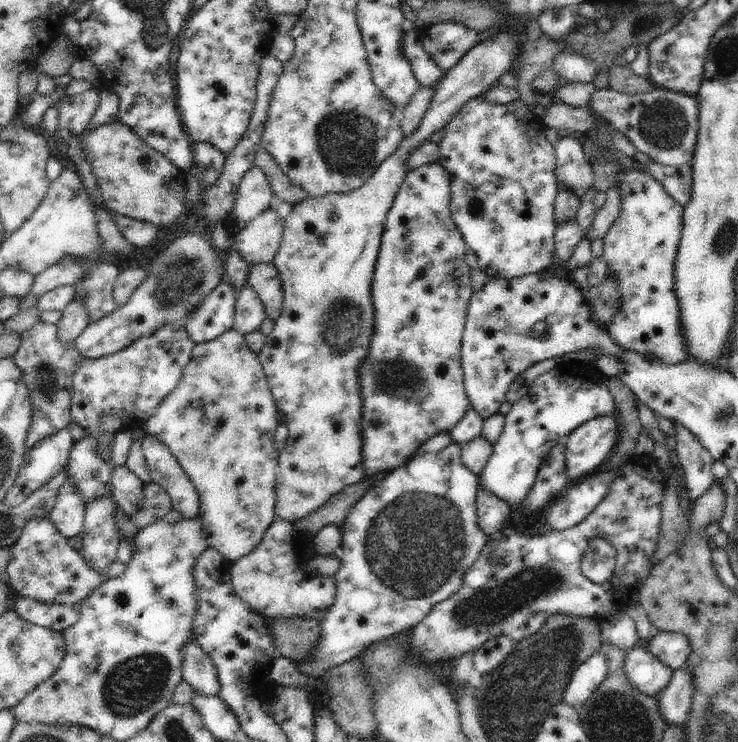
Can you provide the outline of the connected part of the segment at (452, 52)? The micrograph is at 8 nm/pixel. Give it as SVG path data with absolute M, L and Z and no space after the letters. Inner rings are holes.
M456 21L438 23L421 35L423 49L444 72L454 68L476 43L483 40L475 30Z

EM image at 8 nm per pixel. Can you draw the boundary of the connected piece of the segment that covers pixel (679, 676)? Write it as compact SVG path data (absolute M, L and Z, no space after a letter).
M688 667L676 669L670 684L658 695L659 713L670 726L683 726L692 704L694 685Z

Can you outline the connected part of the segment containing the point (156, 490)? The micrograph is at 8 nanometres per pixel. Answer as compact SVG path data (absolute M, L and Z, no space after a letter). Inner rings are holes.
M145 483L143 503L140 510L130 518L139 530L142 530L145 526L164 518L172 509L171 498L164 488L156 483Z

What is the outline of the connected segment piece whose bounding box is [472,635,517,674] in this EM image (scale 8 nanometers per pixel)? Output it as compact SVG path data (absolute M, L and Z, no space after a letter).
M500 635L487 640L480 648L477 648L472 655L474 670L478 674L486 674L492 668L496 668L504 658L510 654L516 644L509 636Z

